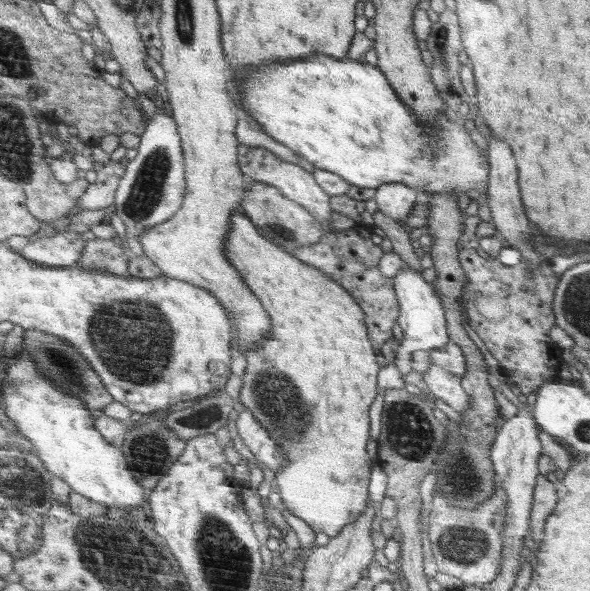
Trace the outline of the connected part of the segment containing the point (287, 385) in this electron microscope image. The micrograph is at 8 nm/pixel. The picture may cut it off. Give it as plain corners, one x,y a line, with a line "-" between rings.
241,211
235,212
231,218
233,230
229,232
227,257
239,269
240,276
247,281
252,292
256,296
261,296
260,303
265,304
264,308
269,308
269,316
273,316
273,324
277,324
277,328
273,328
273,340
269,340
269,344
261,344
261,348
253,347
253,352
247,351
245,354
247,369
242,376
243,386
240,389
238,400
243,404
245,410
252,413
260,421
260,424
268,429
273,439
279,443
280,448
283,448
283,451
287,453
288,466
275,473
275,484
277,484
279,496
283,500
282,508
304,520
316,533
323,532
332,539
339,535
343,528
355,523
361,514
368,510
369,500
373,500
373,496
369,496
369,484
373,484
373,466
378,465
373,449
375,445
373,440
373,404
377,404
377,396
381,396
376,381
379,378
379,372
381,372
381,354
378,354
373,348
373,343
369,344
364,310
351,298
351,293
343,285
337,284
331,276
328,276
328,273
321,272
315,265
307,264
299,257
295,257
286,249
281,248
280,245
267,240
253,225
251,218

